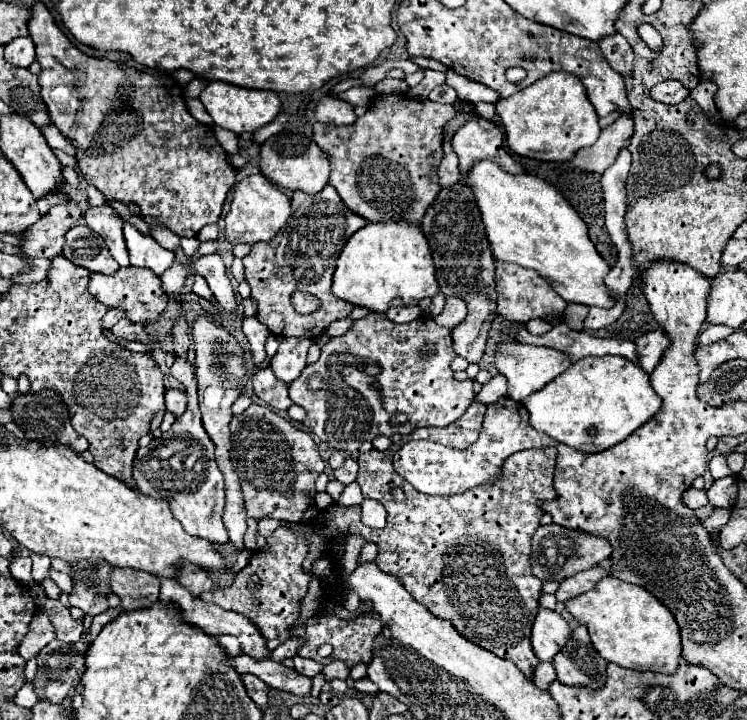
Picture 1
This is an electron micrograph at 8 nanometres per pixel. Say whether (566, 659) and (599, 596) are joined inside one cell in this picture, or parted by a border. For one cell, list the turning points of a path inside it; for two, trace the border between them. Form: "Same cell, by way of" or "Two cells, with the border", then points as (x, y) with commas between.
Two cells, with the border (579, 624), (585, 624), (590, 634), (592, 645), (600, 654), (600, 657), (608, 663)

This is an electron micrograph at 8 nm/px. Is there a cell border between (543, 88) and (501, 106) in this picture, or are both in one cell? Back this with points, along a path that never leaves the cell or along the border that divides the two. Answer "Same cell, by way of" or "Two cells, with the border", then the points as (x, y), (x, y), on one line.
Same cell, by way of (522, 100)

